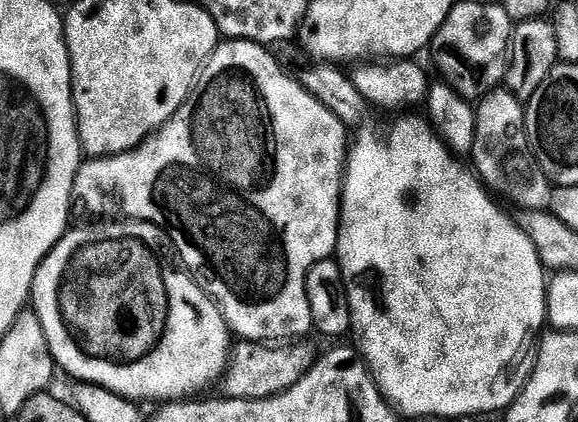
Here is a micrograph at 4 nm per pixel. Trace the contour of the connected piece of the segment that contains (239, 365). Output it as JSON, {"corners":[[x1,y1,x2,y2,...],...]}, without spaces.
{"corners":[[241,341,237,346,235,345,232,346,231,360,223,374,224,396,229,399,238,397,254,401,266,397,277,397,280,393,295,387,295,383,299,383,299,379,303,379,315,364,315,357,305,349,270,347,268,344,252,341]]}

